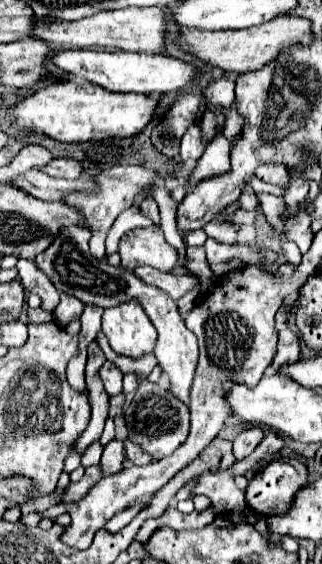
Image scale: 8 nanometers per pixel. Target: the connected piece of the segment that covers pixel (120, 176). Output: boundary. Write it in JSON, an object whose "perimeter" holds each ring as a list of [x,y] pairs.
{"perimeter":[[[104,166],[94,176],[94,180],[98,184],[98,192],[70,192],[64,196],[64,202],[80,208],[84,212],[84,218],[94,232],[90,238],[90,254],[94,258],[98,258],[98,260],[104,258],[104,240],[106,240],[106,234],[108,234],[112,222],[116,220],[116,216],[120,212],[130,208],[136,202],[136,198],[142,196],[144,188],[152,186],[156,176],[158,176],[158,172],[148,170],[148,168],[140,168],[140,166]]]}

